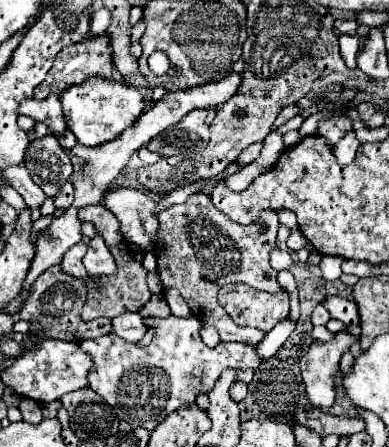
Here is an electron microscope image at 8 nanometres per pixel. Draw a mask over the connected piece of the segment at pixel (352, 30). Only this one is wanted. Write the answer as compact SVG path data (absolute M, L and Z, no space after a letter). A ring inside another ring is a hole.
M336 19L336 21L334 21L334 27L336 27L336 33L346 33L346 35L356 35L358 23L356 23L354 19Z

